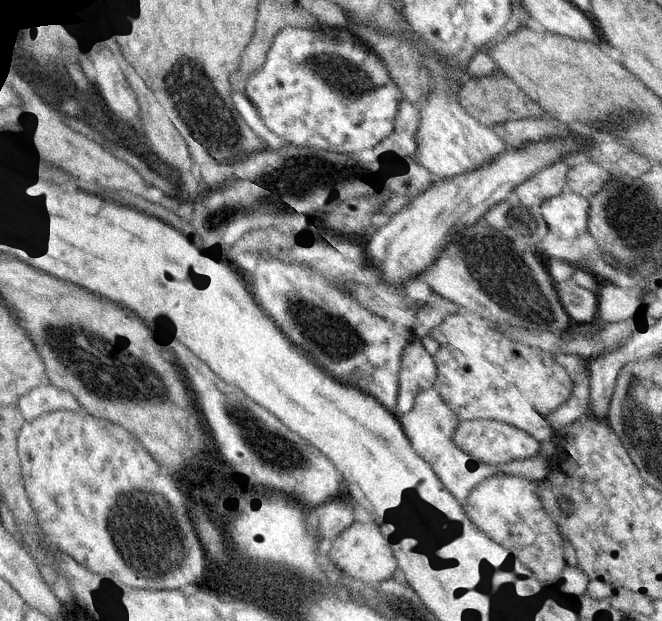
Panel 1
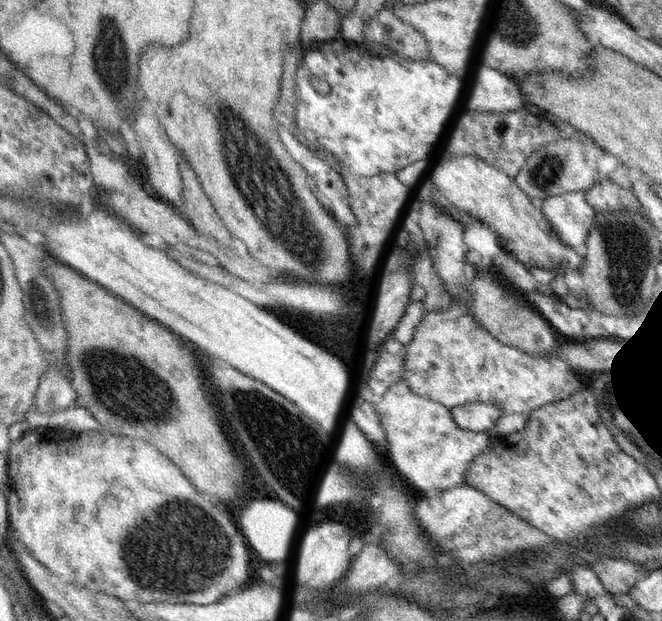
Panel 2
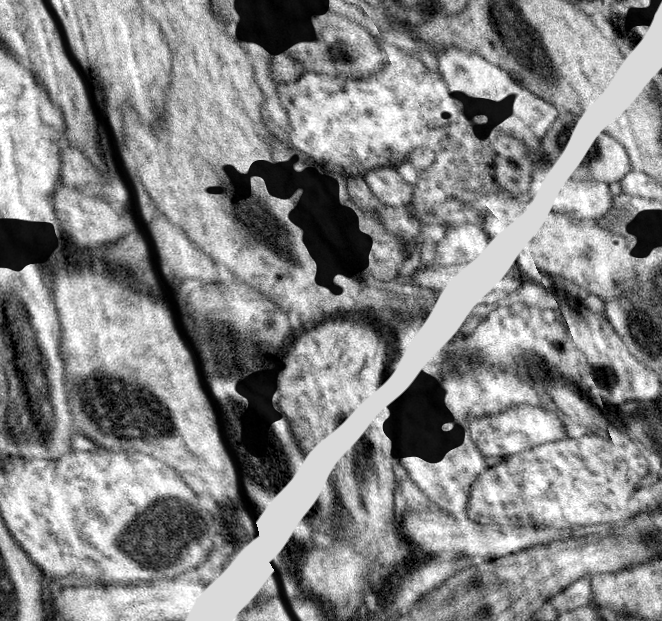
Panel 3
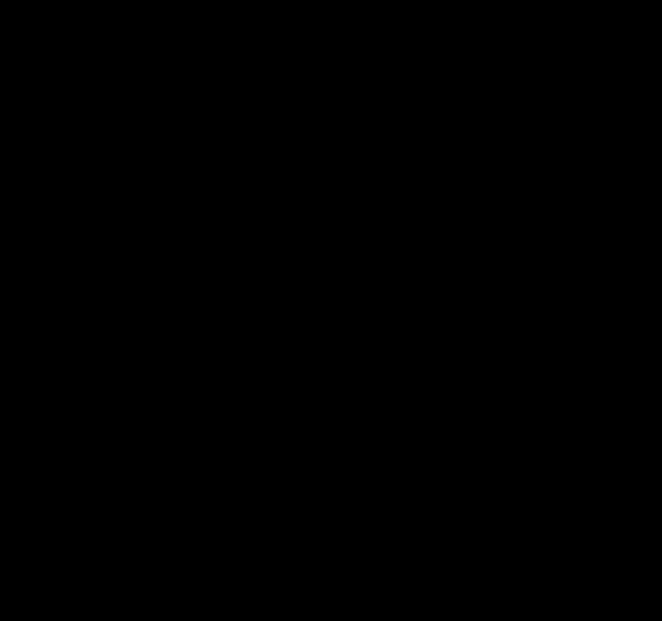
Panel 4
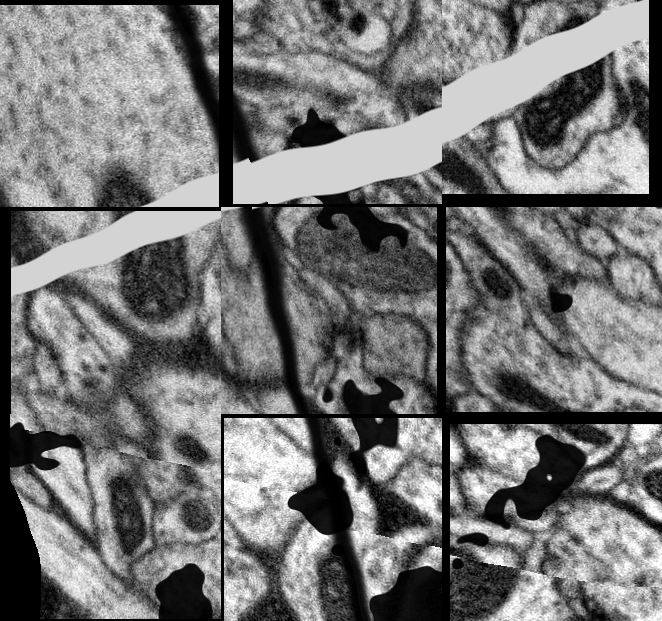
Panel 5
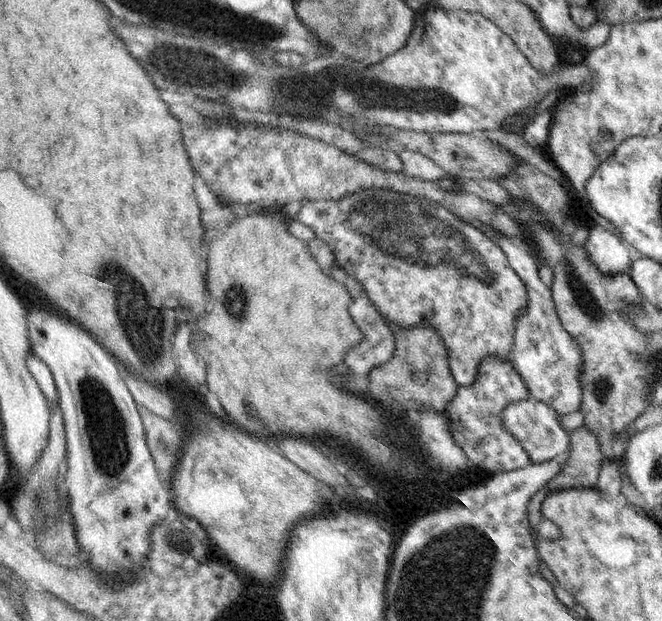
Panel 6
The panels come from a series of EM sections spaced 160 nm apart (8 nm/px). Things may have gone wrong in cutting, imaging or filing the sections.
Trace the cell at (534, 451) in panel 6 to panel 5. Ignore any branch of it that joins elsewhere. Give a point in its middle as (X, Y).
(520, 453)

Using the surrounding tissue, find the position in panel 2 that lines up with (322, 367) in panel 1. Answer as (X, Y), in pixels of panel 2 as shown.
(327, 361)

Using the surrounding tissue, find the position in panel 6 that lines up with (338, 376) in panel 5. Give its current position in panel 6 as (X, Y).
(353, 358)

